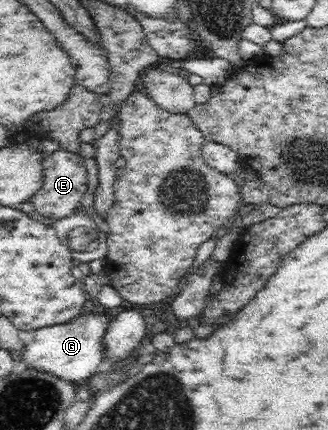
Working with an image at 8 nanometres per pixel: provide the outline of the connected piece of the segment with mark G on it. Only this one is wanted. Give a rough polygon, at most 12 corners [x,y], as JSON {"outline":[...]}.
{"outline":[[106,314],[35,330],[21,367],[65,381],[103,368]]}

